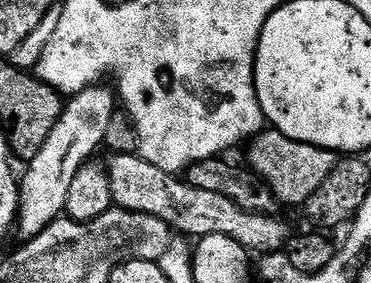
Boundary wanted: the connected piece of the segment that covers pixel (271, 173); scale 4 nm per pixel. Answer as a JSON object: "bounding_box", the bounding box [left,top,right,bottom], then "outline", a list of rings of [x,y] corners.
{"bounding_box":[249,130,337,205],"outline":[[[264,130],[250,141],[251,161],[249,167],[262,178],[273,190],[275,199],[280,205],[306,205],[313,194],[317,194],[317,186],[329,178],[329,174],[337,163],[336,153],[309,146],[305,142],[297,142],[293,138],[285,138],[285,134],[274,130]]]}

